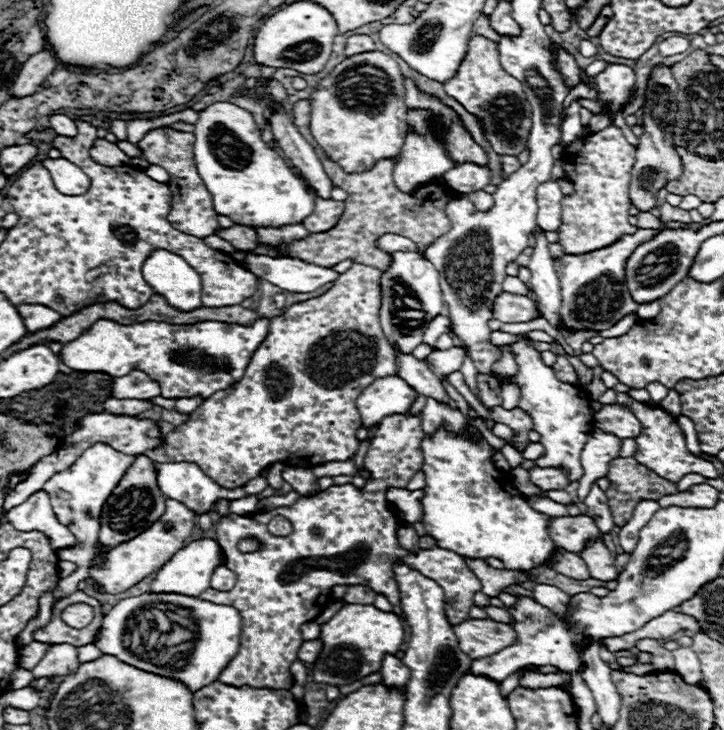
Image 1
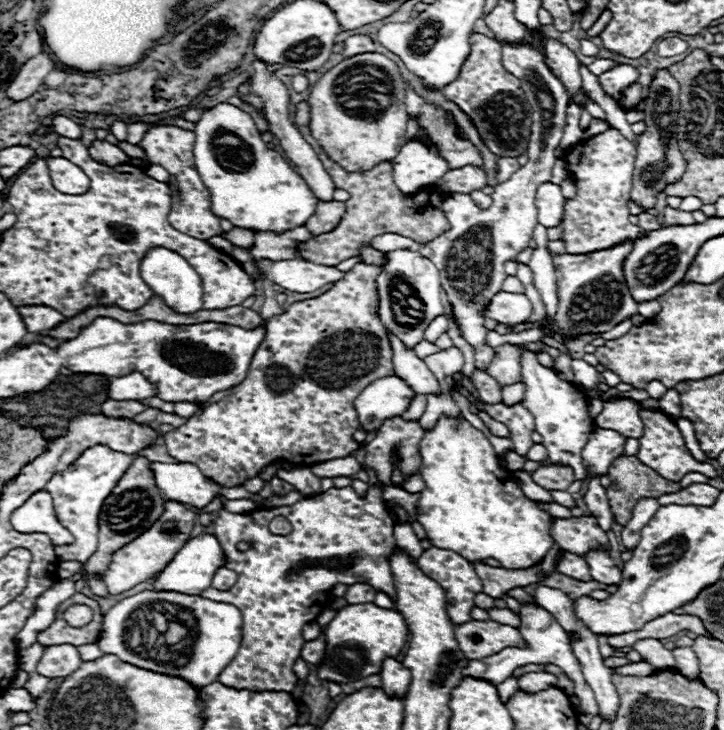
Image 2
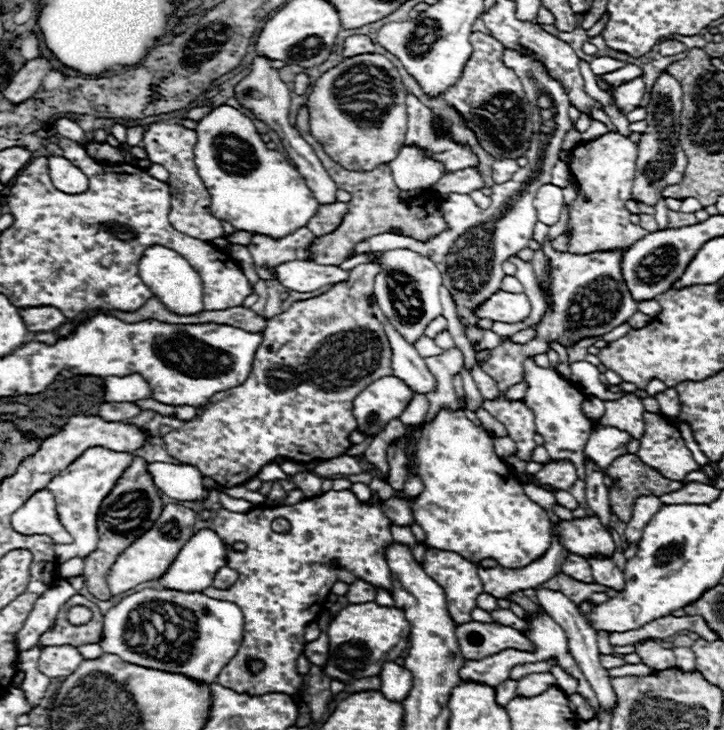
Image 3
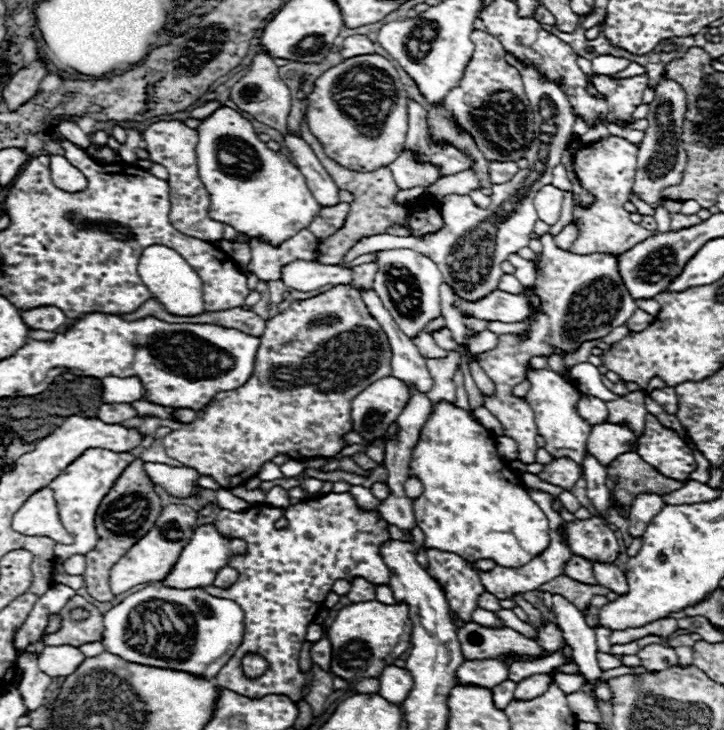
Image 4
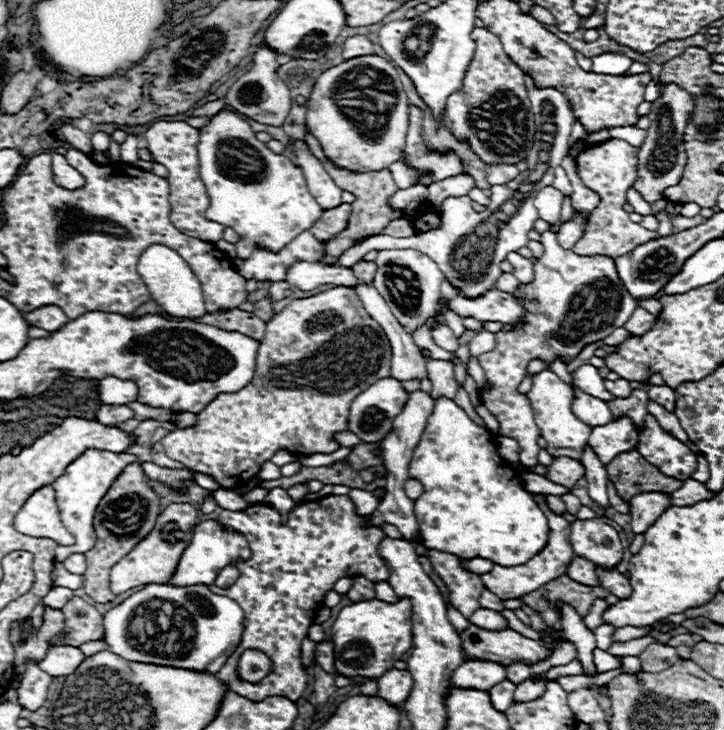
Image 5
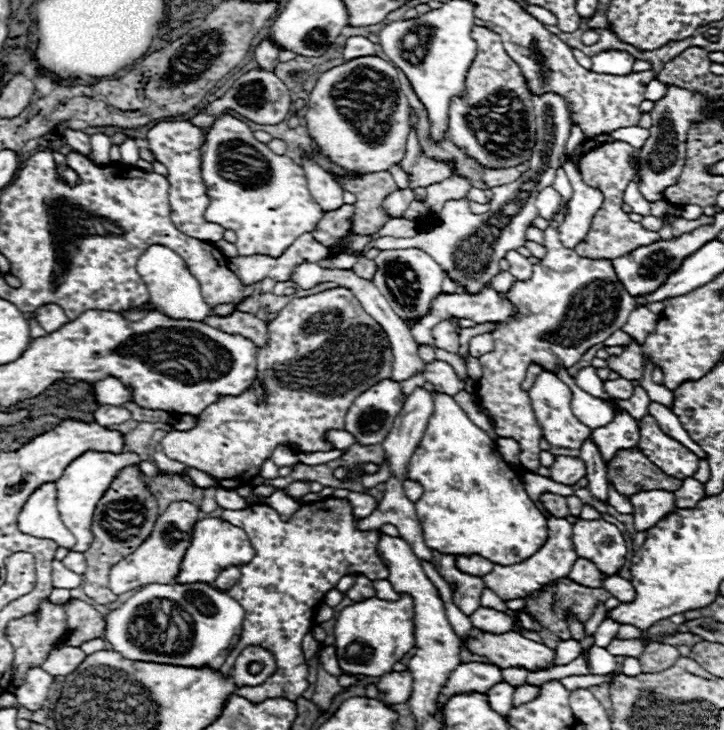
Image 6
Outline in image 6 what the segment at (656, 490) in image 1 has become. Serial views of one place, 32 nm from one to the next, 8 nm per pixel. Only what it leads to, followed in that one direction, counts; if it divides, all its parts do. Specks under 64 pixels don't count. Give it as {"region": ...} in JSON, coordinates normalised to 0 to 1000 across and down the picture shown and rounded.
{"region":[[[881,614],[854,619],[840,633],[840,658],[859,679],[873,679],[878,674],[920,671],[931,674],[939,668],[942,658],[920,652],[909,638],[903,638]]]}

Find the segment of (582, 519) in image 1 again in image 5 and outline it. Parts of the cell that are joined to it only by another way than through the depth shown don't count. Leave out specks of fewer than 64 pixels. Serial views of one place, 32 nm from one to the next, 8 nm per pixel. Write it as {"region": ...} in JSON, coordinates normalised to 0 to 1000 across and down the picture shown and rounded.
{"region":[[[831,710],[796,712],[787,718],[787,745],[796,762],[812,762],[820,773],[851,775],[862,759],[854,729]]]}

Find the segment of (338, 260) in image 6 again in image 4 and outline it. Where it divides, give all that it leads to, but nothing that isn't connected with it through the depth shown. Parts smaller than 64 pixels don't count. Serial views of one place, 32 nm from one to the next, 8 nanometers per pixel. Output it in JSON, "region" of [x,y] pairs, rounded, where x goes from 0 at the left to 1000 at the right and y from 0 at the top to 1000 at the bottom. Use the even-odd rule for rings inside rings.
{"region":[[[699,71],[699,85],[704,90],[710,90],[715,96],[715,101],[721,104],[727,132],[738,148],[738,189],[735,189],[732,205],[727,208],[729,230],[715,233],[704,249],[680,255],[677,285],[671,285],[671,288],[657,285],[652,274],[644,274],[641,268],[633,268],[633,266],[622,266],[608,279],[608,290],[613,299],[613,312],[608,318],[594,321],[588,326],[541,323],[541,321],[511,323],[511,326],[497,329],[486,340],[481,345],[481,351],[475,351],[475,359],[483,359],[497,348],[528,345],[533,340],[569,340],[569,342],[597,353],[605,362],[605,367],[613,378],[613,386],[627,397],[627,403],[635,411],[660,414],[688,395],[688,386],[696,378],[696,373],[691,370],[691,362],[704,348],[713,348],[718,340],[729,337],[729,332],[732,332],[738,304],[743,301],[743,293],[740,293],[735,274],[749,255],[762,249],[762,230],[768,225],[773,225],[776,208],[782,205],[779,203],[782,192],[785,192],[790,173],[793,173],[793,159],[787,153],[790,145],[785,140],[785,132],[779,129],[779,123],[771,115],[751,110],[749,101],[738,90],[724,88],[721,82],[715,82],[704,71]],[[749,134],[760,137],[762,151],[746,148]]]}

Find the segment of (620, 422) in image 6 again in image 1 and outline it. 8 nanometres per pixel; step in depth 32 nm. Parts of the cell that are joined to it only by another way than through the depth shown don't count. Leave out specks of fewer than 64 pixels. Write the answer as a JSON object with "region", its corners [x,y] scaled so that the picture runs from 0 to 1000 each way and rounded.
{"region":[[[826,586],[818,592],[818,597],[812,597],[812,608],[807,608],[804,622],[801,622],[801,636],[807,644],[807,652],[798,658],[801,663],[798,685],[801,688],[807,688],[807,682],[812,679],[812,671],[818,668],[818,663],[837,652],[843,630],[854,627],[856,605],[859,603],[851,600],[848,595],[831,592]]]}

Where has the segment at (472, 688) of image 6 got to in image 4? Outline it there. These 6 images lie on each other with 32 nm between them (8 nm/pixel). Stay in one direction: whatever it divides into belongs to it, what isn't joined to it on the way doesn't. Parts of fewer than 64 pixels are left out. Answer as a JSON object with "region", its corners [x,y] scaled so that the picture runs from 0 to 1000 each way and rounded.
{"region":[[[691,899],[691,901],[671,901],[671,904],[644,904],[641,912],[633,915],[633,937],[657,937],[682,942],[699,932],[702,915],[710,907],[732,907],[743,904],[740,899]]]}

